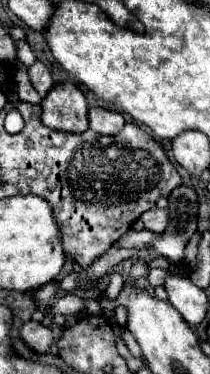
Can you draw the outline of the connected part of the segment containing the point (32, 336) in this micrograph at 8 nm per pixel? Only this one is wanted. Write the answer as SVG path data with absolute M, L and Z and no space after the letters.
M30 320L22 326L20 336L36 352L48 352L54 342L54 330L50 326L44 326L42 322L34 322L34 320Z

